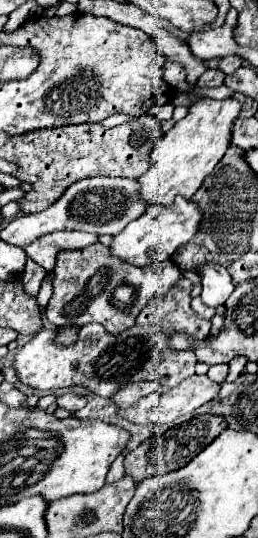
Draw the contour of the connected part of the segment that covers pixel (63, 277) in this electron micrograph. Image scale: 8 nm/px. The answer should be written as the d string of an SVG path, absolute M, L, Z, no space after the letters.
M94 243L78 251L62 251L56 261L54 293L46 307L46 317L56 327L102 323L106 333L118 335L136 323L138 311L156 293L164 293L182 279L182 271L170 261L152 263L148 267L130 267L122 259L108 259L108 247Z

